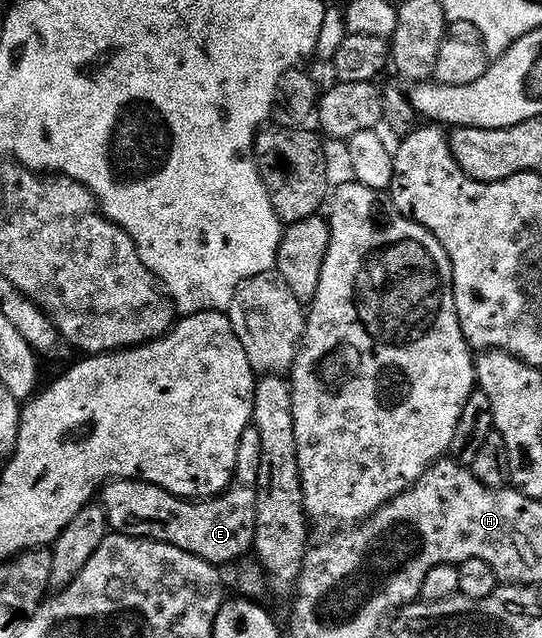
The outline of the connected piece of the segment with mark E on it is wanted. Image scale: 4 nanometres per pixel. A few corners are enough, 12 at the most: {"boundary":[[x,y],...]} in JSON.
{"boundary":[[239,441],[229,488],[180,499],[118,479],[110,528],[214,565],[254,550],[261,446]]}

